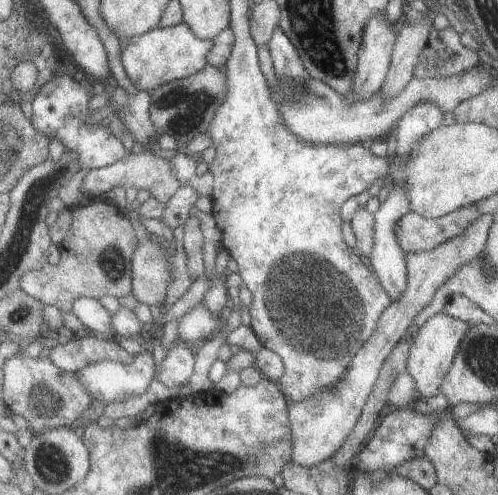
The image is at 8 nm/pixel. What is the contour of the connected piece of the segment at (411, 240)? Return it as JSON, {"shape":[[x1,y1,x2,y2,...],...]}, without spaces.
{"shape":[[475,203,462,206,439,218,425,218,409,211,398,220,396,236,405,254,431,250,458,237,458,234,464,234,464,230,481,216]]}

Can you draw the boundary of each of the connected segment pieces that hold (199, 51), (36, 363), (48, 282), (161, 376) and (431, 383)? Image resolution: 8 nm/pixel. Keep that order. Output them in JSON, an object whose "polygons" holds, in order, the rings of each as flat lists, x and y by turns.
{"polygons":[[[186,22,160,28,130,39,120,52,120,60,126,76,138,91,152,93,158,86,200,72,207,65,208,52,214,46,213,39,198,38]],[[14,354,4,362,4,384,2,398,7,409,14,415,22,416,28,423,28,429,32,434,40,434,44,430,72,427,81,418,81,415,92,407,94,400,90,392,76,380,76,374,64,372,56,368,50,358,45,354,38,358]],[[91,196,90,202,78,208,72,208,72,224,62,243,58,246,60,260,58,264,44,264,42,268,32,268,20,278,19,288,32,298,40,300,44,305,55,306,60,311,71,312,74,302,81,297,99,299,111,295,120,299,131,295,132,272,131,257,136,250,138,238,127,216,116,206,108,204,104,198]],[[176,343,167,352,162,362,156,363,154,380,167,387,180,387,189,383,194,372,196,358,191,346]],[[438,312,430,316,420,328,412,341,408,352,406,371,416,382,416,391,421,398,431,398,439,394,440,384,448,370,452,367,454,358,472,324,458,318]]]}

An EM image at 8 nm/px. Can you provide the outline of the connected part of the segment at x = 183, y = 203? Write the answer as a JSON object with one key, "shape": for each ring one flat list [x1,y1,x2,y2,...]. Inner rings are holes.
{"shape":[[181,185,174,192,174,196,165,204,164,214,162,214,162,218,159,220,173,230,184,225,200,197,194,187]]}

